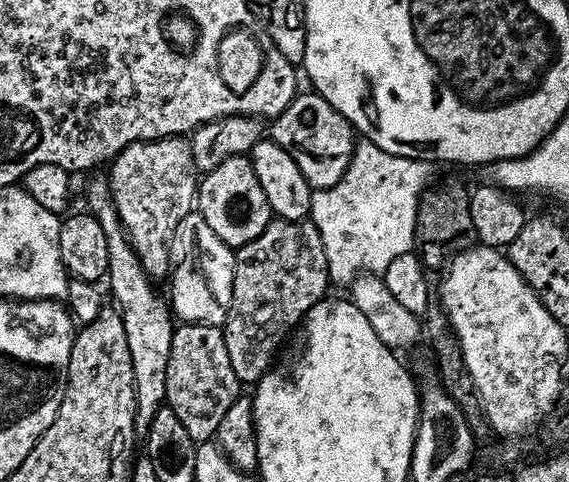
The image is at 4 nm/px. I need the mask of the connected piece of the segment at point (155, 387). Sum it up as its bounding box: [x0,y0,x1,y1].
[84,178,176,433]

